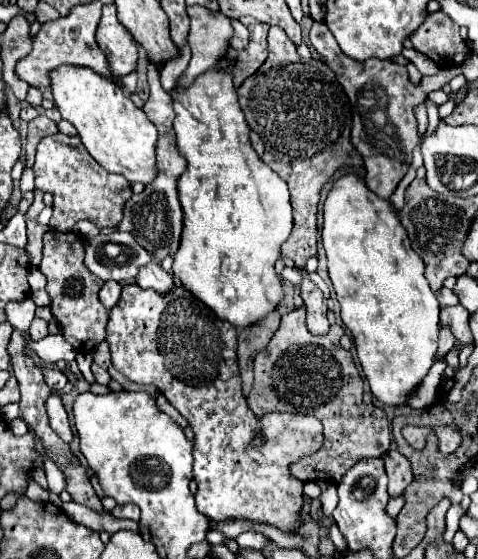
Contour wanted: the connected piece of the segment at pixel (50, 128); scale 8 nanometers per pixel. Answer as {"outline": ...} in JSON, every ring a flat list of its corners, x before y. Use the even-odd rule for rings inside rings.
{"outline":[[37,117,28,123,28,133,25,147,25,167,32,167,35,162,35,147,37,143,47,137,47,135,55,135,59,129,57,125,49,119,49,117]]}

